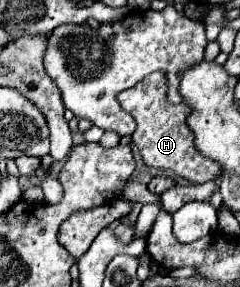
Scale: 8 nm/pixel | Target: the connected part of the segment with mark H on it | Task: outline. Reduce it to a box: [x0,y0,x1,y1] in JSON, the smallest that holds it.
[118,71,220,183]

